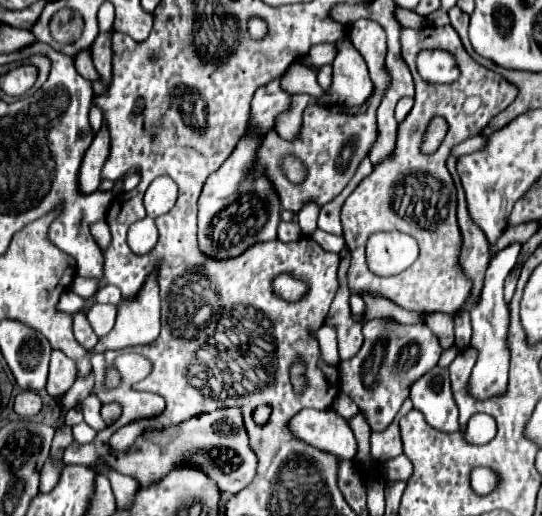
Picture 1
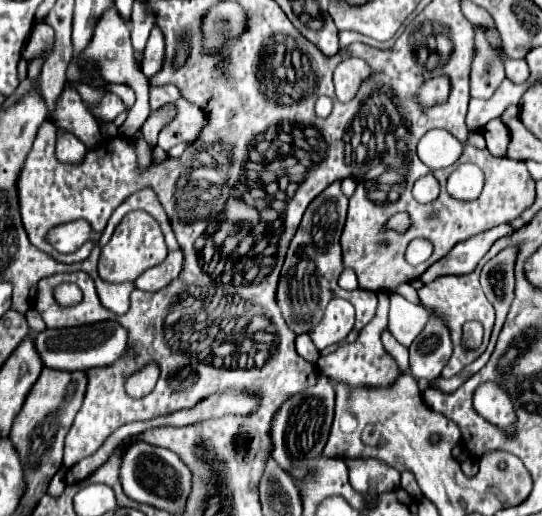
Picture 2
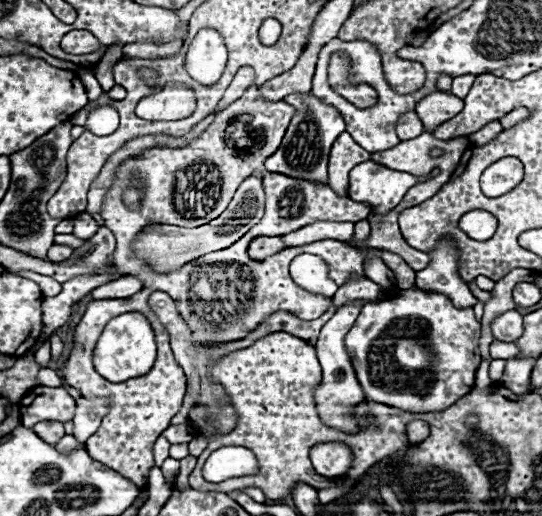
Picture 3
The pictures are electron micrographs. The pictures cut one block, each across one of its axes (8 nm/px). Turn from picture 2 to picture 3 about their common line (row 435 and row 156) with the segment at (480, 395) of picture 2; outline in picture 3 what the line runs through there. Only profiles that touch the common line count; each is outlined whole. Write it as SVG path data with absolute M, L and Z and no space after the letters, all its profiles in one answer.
M508 156L508 158L496 160L482 172L480 186L488 198L496 198L496 196L502 196L504 192L510 192L522 180L522 176L524 176L522 162L518 158Z

